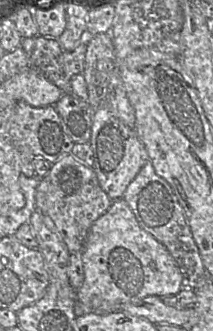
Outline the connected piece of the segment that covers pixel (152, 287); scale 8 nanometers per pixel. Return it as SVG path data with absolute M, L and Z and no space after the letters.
M123 199L112 201L110 208L92 224L81 254L84 281L77 289L77 299L78 303L93 309L94 312L119 311L123 305L134 300L147 296L163 298L175 295L183 289L183 274L169 251L140 228L134 213Z

